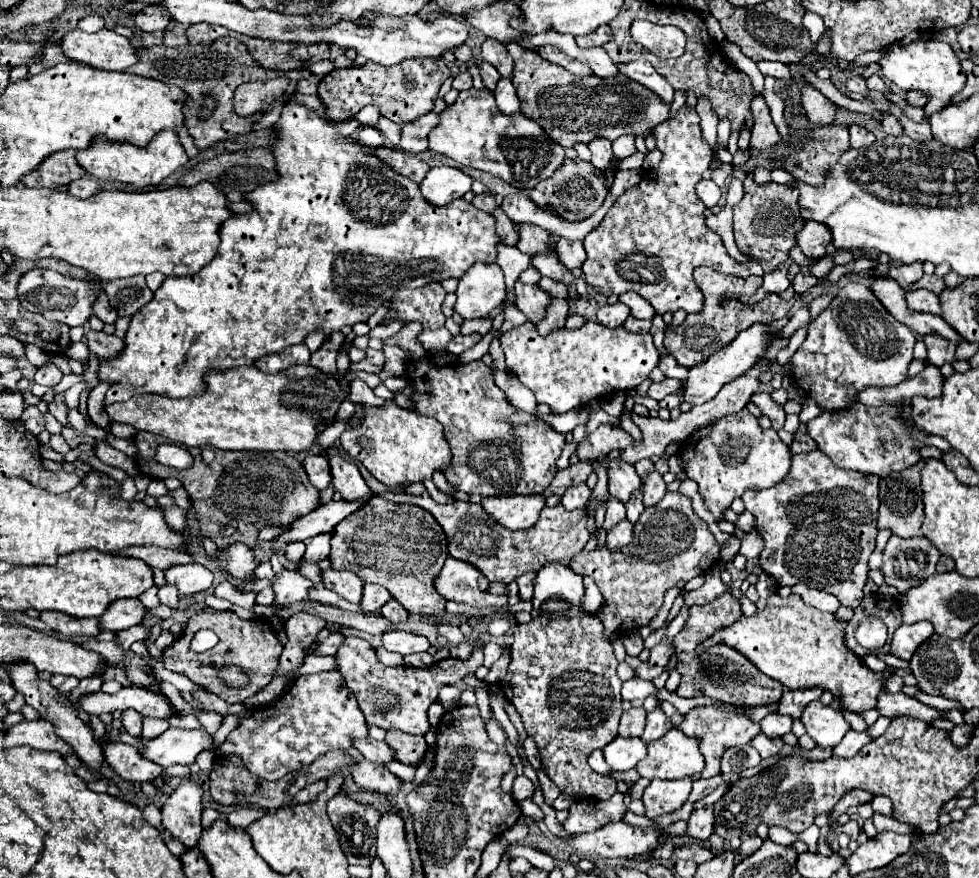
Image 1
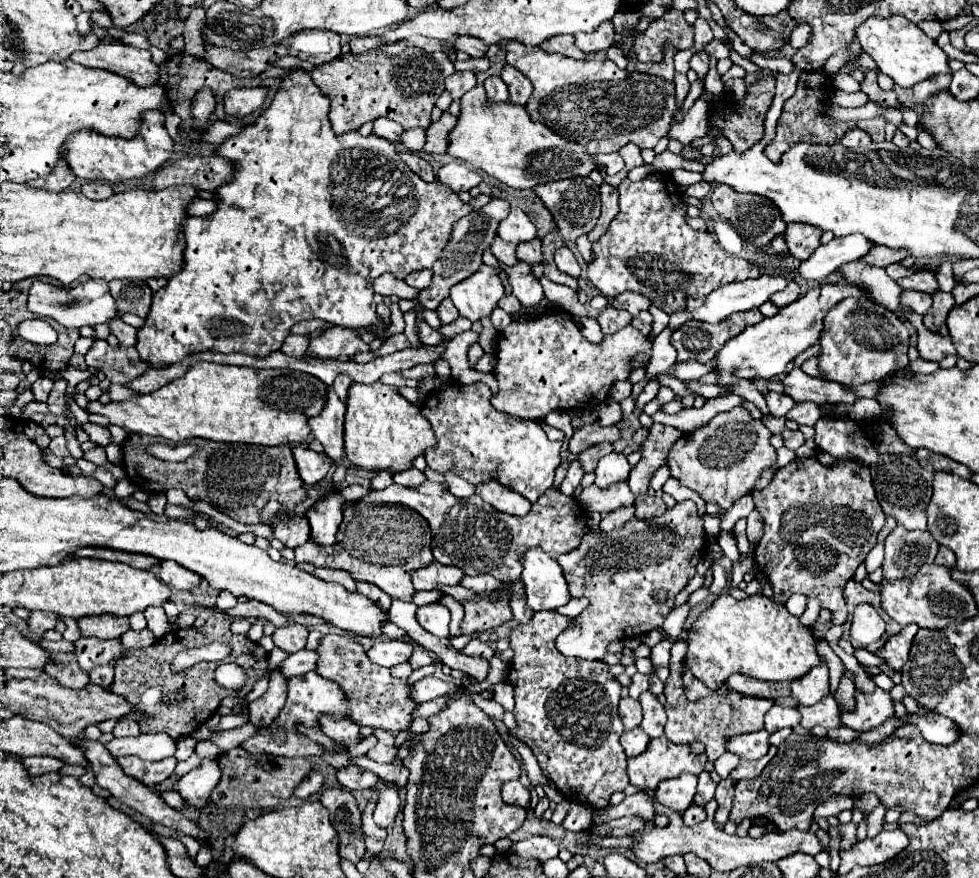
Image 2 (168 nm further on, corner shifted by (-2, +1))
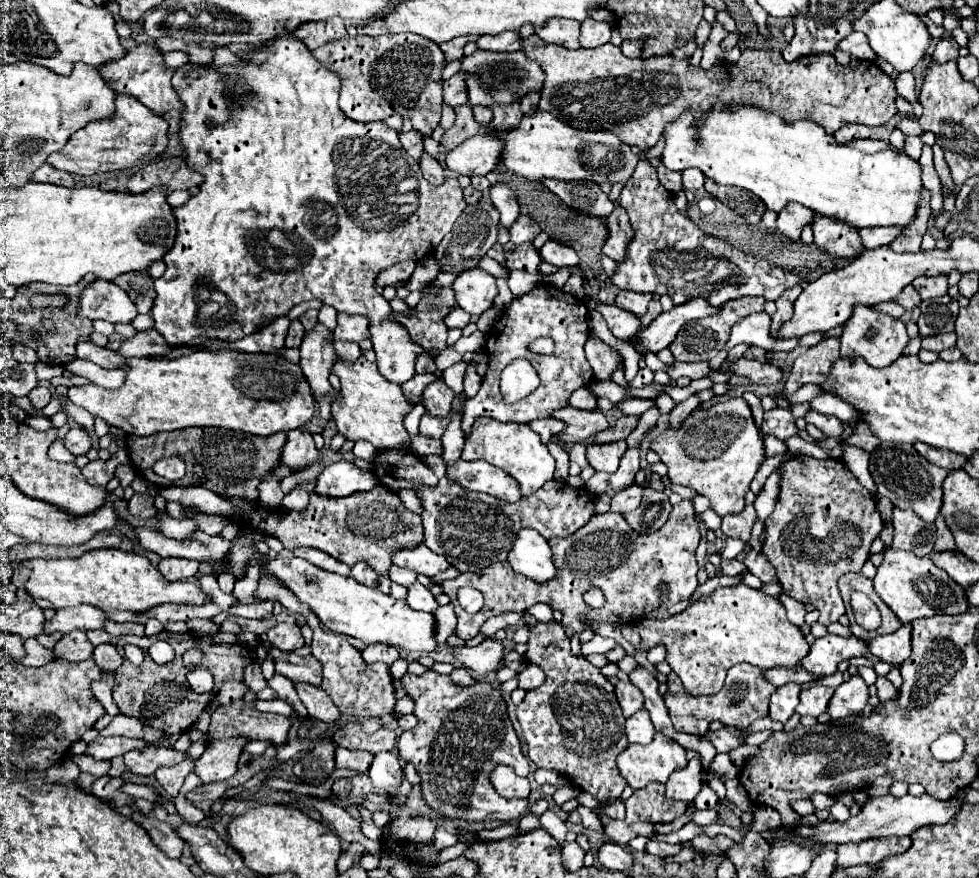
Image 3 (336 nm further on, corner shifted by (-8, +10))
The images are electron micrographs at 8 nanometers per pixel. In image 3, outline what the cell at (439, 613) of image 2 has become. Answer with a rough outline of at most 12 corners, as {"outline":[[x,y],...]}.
{"outline":[[419,582],[409,586],[407,604],[433,614],[439,604]]}

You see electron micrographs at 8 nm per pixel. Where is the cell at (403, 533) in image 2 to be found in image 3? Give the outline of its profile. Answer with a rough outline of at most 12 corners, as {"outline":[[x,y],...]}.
{"outline":[[385,486],[311,494],[305,512],[227,498],[239,524],[389,576],[423,542],[421,516]]}

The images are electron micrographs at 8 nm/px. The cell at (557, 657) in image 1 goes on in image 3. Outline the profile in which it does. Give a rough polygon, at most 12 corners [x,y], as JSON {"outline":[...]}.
{"outline":[[561,622],[529,626],[545,672],[517,706],[529,758],[597,800],[629,746],[615,686]]}

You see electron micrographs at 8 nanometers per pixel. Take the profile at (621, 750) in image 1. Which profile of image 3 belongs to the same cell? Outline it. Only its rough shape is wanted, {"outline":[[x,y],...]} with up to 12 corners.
{"outline":[[647,710],[627,718],[629,742],[649,744],[655,728]]}

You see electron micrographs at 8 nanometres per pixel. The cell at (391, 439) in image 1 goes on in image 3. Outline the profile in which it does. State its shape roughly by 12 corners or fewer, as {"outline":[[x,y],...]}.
{"outline":[[363,356],[337,358],[339,434],[405,450],[413,404]]}

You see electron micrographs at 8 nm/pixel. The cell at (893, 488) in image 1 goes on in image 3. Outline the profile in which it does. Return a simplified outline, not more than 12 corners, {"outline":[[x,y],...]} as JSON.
{"outline":[[881,442],[869,472],[879,496],[935,522],[949,472],[911,444]]}

